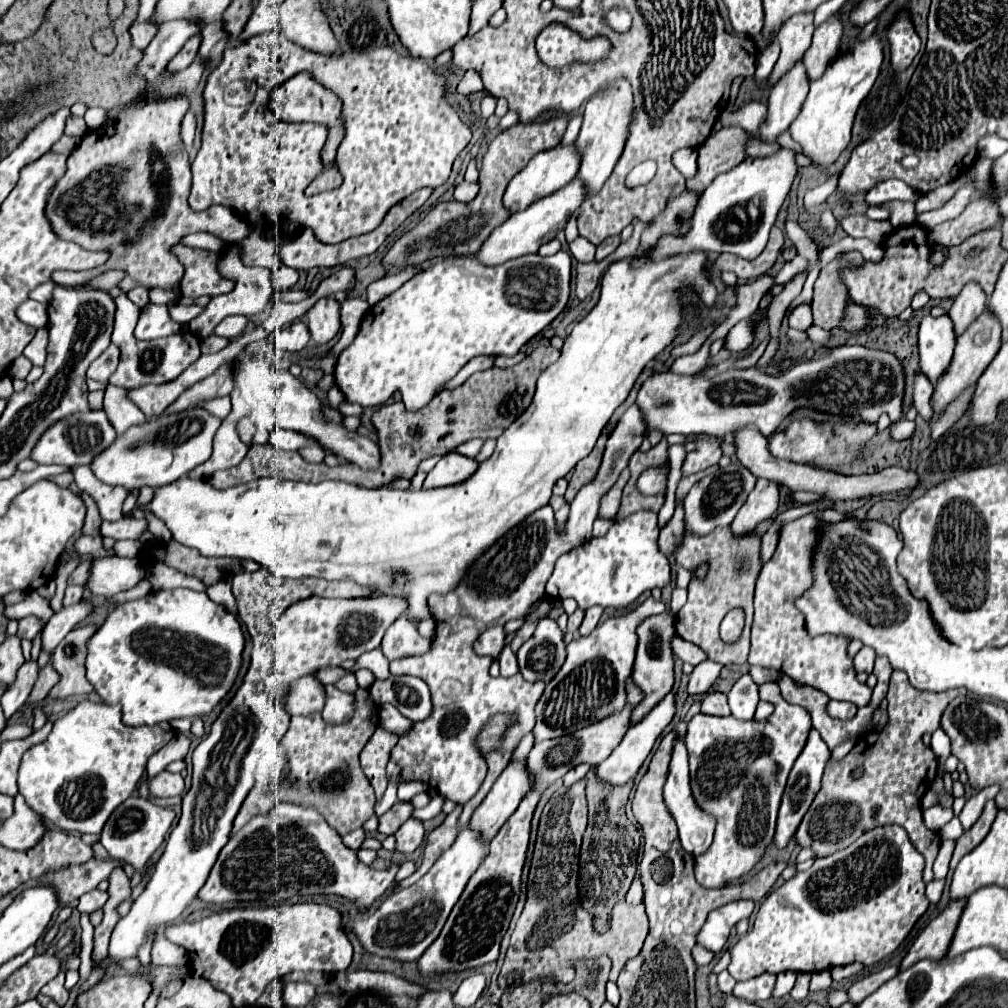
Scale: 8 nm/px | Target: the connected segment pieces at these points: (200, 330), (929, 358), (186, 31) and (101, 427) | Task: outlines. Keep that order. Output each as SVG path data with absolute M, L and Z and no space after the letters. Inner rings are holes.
M228 246L224 250L224 254L218 258L218 272L222 272L224 278L236 280L236 288L224 296L216 296L208 302L208 306L204 308L202 314L198 314L194 320L188 323L188 329L194 336L198 338L208 338L212 334L212 330L216 328L216 324L220 324L226 316L254 316L258 312L262 312L266 308L266 304L270 302L274 290L270 286L270 272L266 268L248 268L242 264L240 256L238 256L238 246ZM238 290L238 292L236 292Z
M924 316L918 334L918 348L920 348L920 368L926 372L926 378L932 382L946 372L946 364L950 364L954 354L954 326L948 316L932 318Z
M170 20L170 24L162 24L156 38L144 50L144 58L138 64L136 74L144 76L146 82L154 82L156 76L166 70L166 64L182 48L182 44L190 36L200 34L200 30L202 28L198 28L198 24L190 24L190 20Z
M104 410L72 414L72 416L66 416L66 420L54 422L40 436L38 444L34 446L34 452L30 452L30 460L34 460L36 464L64 464L68 468L90 464L102 450L106 450L112 444L114 438L116 438L116 432L108 422Z

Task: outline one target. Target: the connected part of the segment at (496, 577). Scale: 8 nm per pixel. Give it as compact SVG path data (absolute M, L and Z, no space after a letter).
M632 404L610 434L594 480L582 486L572 500L562 530L558 530L550 506L538 508L528 520L510 528L502 540L496 540L478 562L474 560L466 578L462 578L462 584L458 584L454 592L448 592L446 596L430 596L428 604L434 608L436 622L430 652L394 660L390 662L389 670L393 675L424 679L432 692L434 712L428 720L414 724L414 730L408 736L399 737L386 766L389 782L398 786L405 781L422 781L426 786L436 788L444 798L456 804L466 804L482 786L488 768L476 748L476 736L484 722L498 712L518 714L518 724L508 728L502 740L502 750L516 748L524 734L534 728L534 706L544 692L544 684L530 684L518 674L514 678L492 678L488 674L492 660L474 654L472 644L490 626L506 624L508 620L522 616L530 604L544 598L544 586L552 574L556 558L592 538L592 524L598 518L600 500L616 484L620 472L628 466L630 456L640 448L646 434L648 428L646 420L642 420L642 410Z

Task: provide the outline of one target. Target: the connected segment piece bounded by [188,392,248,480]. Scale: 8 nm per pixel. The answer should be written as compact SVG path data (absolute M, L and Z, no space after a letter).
M230 394L230 400L232 400L232 412L228 414L228 418L222 420L216 436L214 436L214 444L212 444L212 456L196 466L188 476L190 478L198 478L198 480L206 480L206 476L214 474L216 470L224 470L224 468L232 468L236 464L242 462L242 458L246 456L248 452L248 446L238 438L238 432L236 432L236 422L248 414L248 408L242 400L240 394Z

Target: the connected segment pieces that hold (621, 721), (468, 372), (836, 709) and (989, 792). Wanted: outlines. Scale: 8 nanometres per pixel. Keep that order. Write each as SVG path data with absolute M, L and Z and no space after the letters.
M632 678L626 682L626 708L622 712L614 712L602 720L598 720L598 724L590 724L578 732L572 732L568 736L562 738L554 738L554 740L544 740L540 744L534 744L530 756L528 756L528 770L530 774L534 772L534 780L538 788L546 788L548 784L552 784L554 780L562 778L568 770L572 770L574 766L588 762L588 764L598 764L602 760L606 760L606 756L610 756L610 752L622 742L624 732L630 728L630 718L632 718L632 708L636 704L642 702L642 690L638 686L634 686Z
M478 356L478 358L470 360L470 364L466 364L466 368L462 368L462 370L454 376L454 380L448 380L442 388L438 388L438 392L442 392L442 390L454 390L456 386L464 384L464 380L466 380L468 376L472 376L474 372L482 372L482 370L492 368L492 362L494 362L492 356Z
M832 700L828 704L828 714L832 718L838 718L838 720L850 720L850 718L854 718L856 710L858 708L854 704L850 704L850 702L836 702L836 700Z
M986 786L984 790L980 790L976 796L972 796L970 800L966 800L966 804L964 804L964 810L960 812L960 822L962 822L962 828L964 830L968 830L978 818L980 818L980 814L982 814L982 808L984 808L984 804L990 800L990 798L994 798L996 794L1000 792L1000 788L998 786Z

